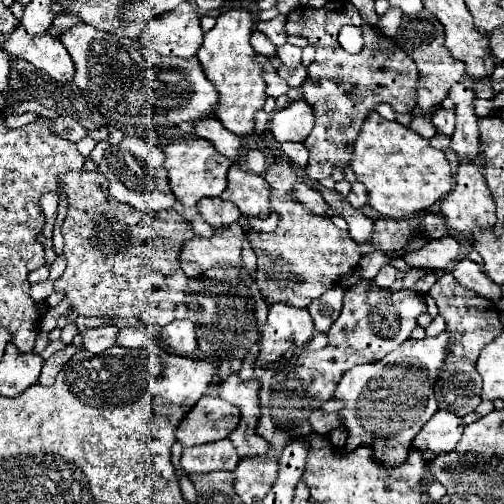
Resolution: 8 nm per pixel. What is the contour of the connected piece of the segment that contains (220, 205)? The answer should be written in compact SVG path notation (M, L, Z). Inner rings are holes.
M201 198L201 202L197 202L197 212L213 228L237 222L241 216L237 206L233 206L233 202L225 202L221 198Z

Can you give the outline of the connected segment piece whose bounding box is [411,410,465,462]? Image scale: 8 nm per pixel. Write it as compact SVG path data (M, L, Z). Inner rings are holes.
M439 410L413 438L411 446L421 452L425 462L431 462L443 452L453 452L463 430L465 424L459 416L447 410Z

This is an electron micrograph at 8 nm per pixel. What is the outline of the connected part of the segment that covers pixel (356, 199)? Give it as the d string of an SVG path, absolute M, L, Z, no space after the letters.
M355 182L351 186L351 192L349 192L349 202L353 208L363 208L367 204L367 194L365 194L365 186L361 186L359 182Z

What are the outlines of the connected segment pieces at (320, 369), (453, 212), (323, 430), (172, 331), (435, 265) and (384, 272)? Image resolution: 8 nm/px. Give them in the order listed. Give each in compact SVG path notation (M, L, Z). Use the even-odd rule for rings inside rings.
M359 280L355 286L345 290L343 308L339 318L329 328L329 344L323 350L305 350L295 356L295 374L303 384L303 390L315 400L333 400L335 388L343 374L357 364L371 364L385 358L397 346L401 346L411 330L417 326L417 316L427 312L427 302L423 294L413 288L403 288L397 292L365 288L375 286L369 280Z
M475 158L473 162L465 162L459 166L457 178L455 178L455 190L451 190L441 200L441 216L445 218L445 224L451 232L455 232L459 238L473 238L475 228L491 228L495 224L495 206L493 198L489 194L489 188L485 186L485 178L481 178L481 160Z
M313 410L309 416L309 422L311 422L311 428L319 434L329 434L337 426L341 426L339 414L325 414L323 410Z
M173 320L171 324L167 324L163 328L161 340L169 348L173 348L175 354L181 354L181 356L189 356L197 348L193 322L189 322L189 320Z
M445 234L437 240L427 242L419 250L405 252L403 260L407 264L421 262L421 266L429 266L435 272L443 272L443 270L449 270L457 262L457 256L459 256L459 242Z
M387 264L387 266L383 266L383 268L379 270L379 274L375 276L375 282L377 282L381 288L389 288L389 286L395 282L395 274L397 274L397 270Z

